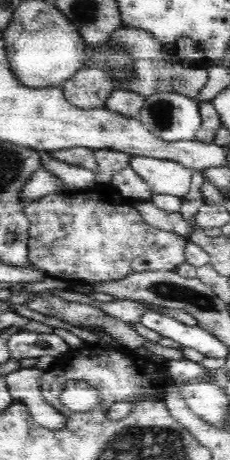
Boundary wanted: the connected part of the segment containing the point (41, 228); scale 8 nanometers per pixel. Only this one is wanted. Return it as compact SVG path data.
M98 181L95 186L102 191L102 211L98 211L92 201L74 201L76 195L62 194L60 191L26 205L24 212L30 222L28 259L35 267L56 279L84 281L100 286L100 283L118 281L140 271L176 271L177 267L188 263L184 254L184 247L189 242L187 238L146 223L132 206L132 200L122 196L111 182Z

